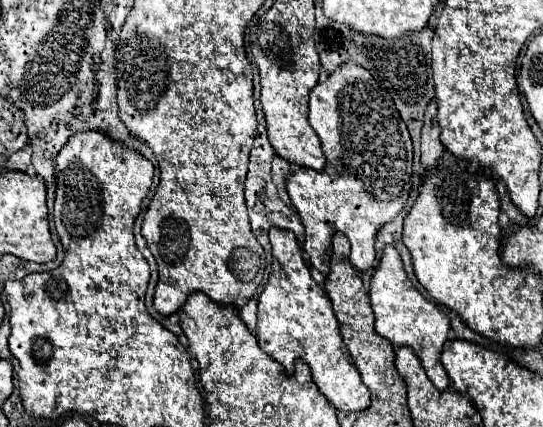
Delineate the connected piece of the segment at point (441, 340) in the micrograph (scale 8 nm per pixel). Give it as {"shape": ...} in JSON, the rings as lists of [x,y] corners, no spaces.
{"shape":[[[390,245],[382,249],[382,257],[374,269],[374,275],[370,279],[370,301],[376,315],[376,333],[386,337],[394,345],[410,345],[416,355],[420,357],[426,375],[430,381],[440,389],[448,389],[448,373],[444,365],[440,363],[440,351],[442,345],[448,341],[450,331],[450,319],[444,311],[440,311],[432,301],[428,301],[408,279],[402,259],[398,251]]]}

